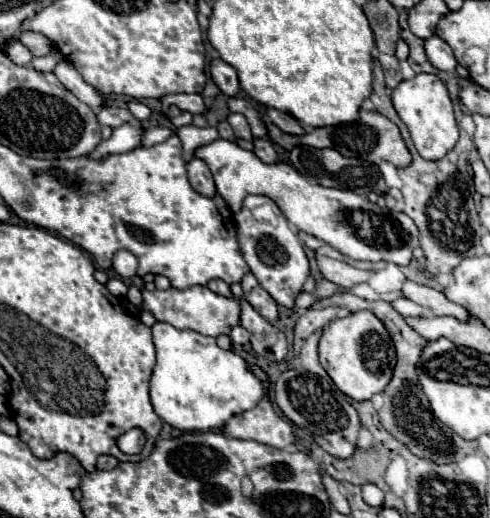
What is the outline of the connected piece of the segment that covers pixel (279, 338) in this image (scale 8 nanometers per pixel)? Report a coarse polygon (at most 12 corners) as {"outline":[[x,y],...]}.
{"outline":[[241,300],[241,326],[259,356],[287,356],[285,332],[263,320]]}

